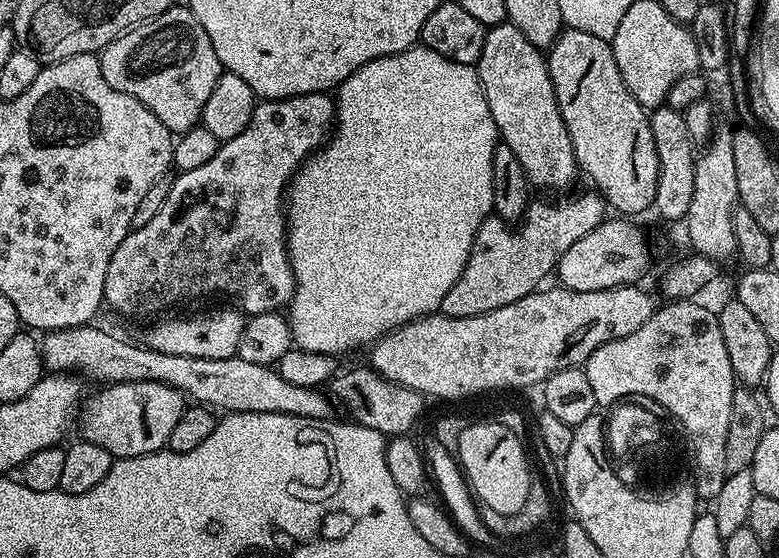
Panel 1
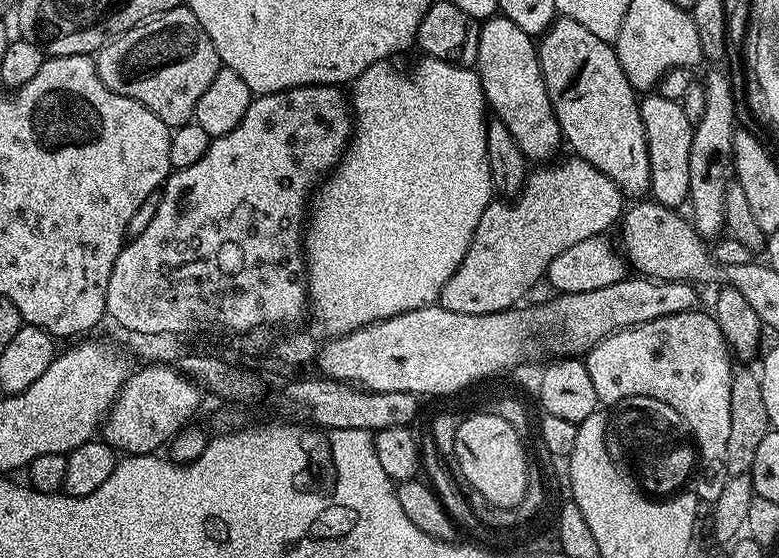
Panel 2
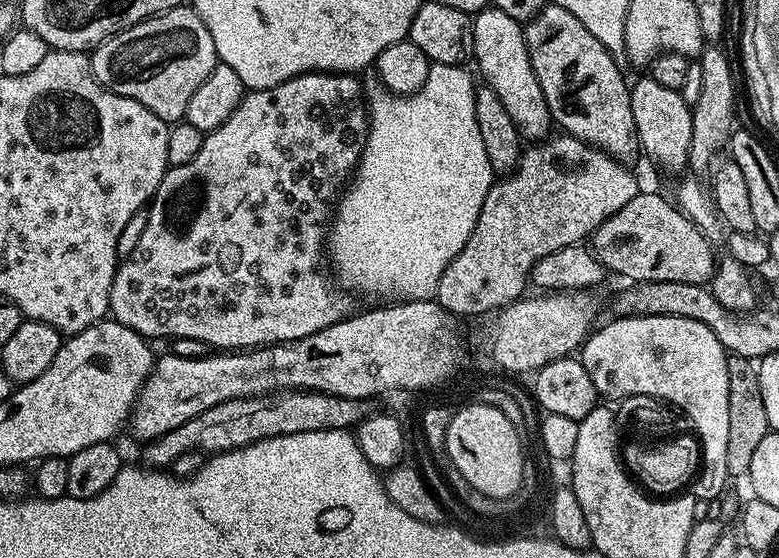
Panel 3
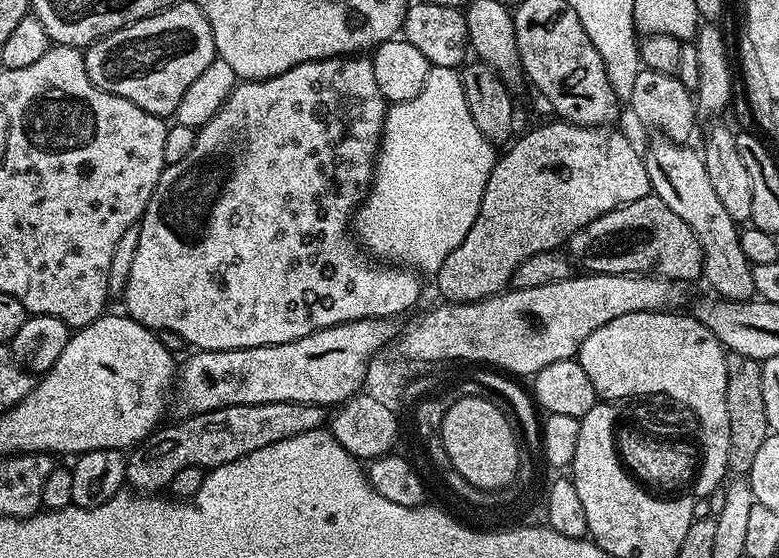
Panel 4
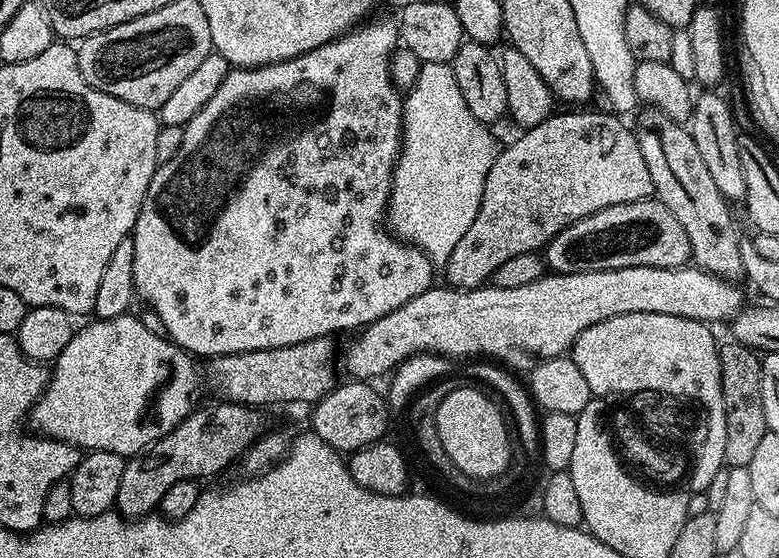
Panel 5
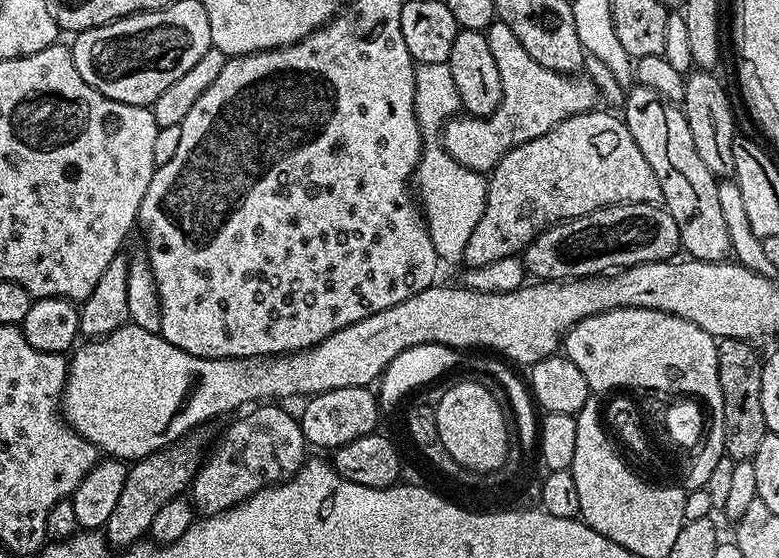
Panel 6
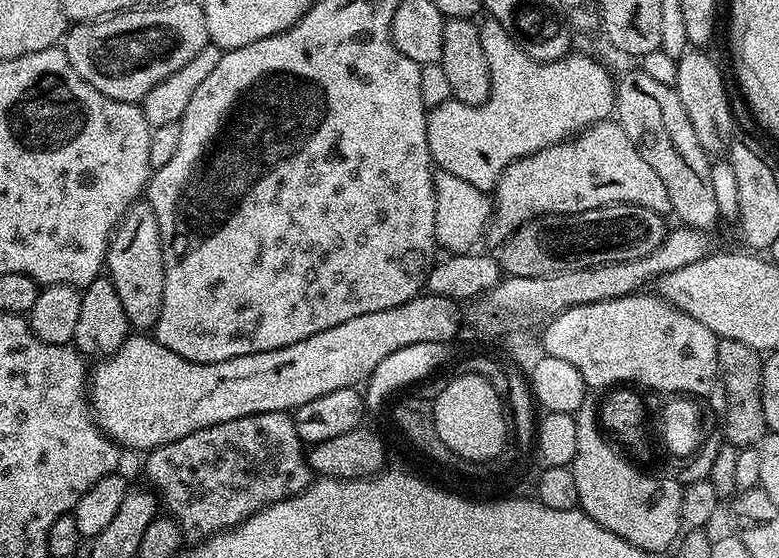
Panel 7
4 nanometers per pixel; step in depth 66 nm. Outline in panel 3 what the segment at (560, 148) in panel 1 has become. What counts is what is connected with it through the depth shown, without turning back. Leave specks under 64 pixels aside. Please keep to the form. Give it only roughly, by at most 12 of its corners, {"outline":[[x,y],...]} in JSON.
{"outline":[[472,16],[472,56],[528,142],[553,131],[521,21]]}

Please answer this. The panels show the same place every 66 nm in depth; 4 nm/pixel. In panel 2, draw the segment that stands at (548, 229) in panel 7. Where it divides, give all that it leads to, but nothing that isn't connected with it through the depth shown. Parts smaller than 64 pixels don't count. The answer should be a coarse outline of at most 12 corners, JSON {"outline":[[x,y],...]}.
{"outline":[[651,198],[619,221],[625,261],[653,280],[721,279],[705,237]]}

